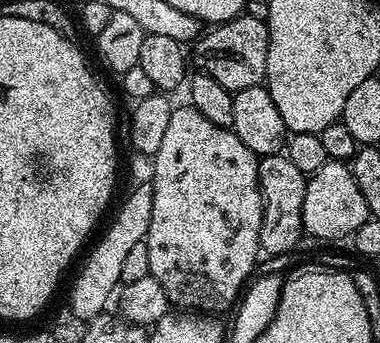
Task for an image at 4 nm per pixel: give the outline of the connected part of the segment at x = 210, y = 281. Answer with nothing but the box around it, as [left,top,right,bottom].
[146,106,264,314]

